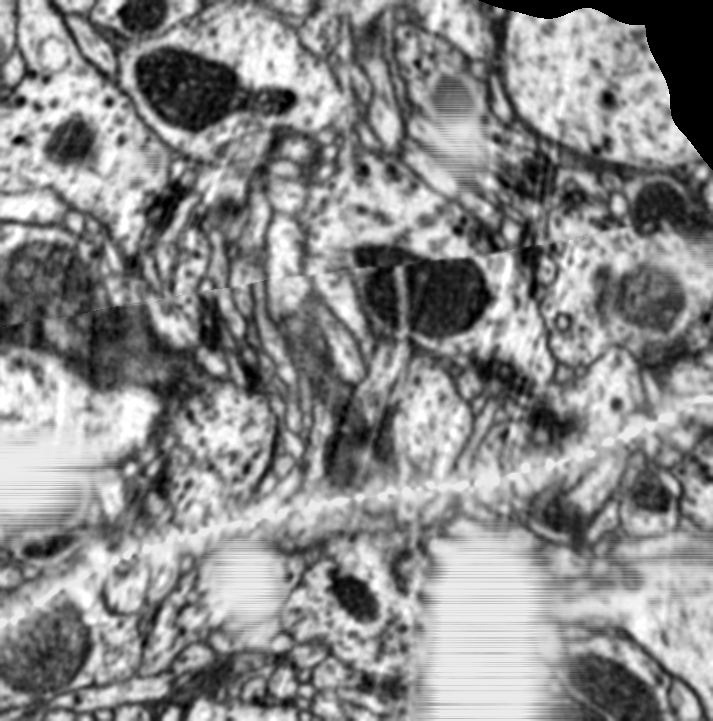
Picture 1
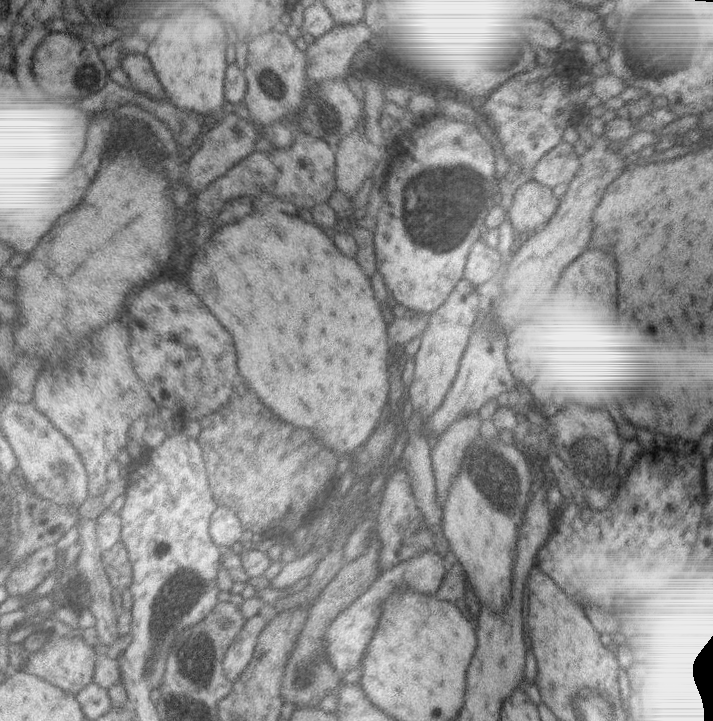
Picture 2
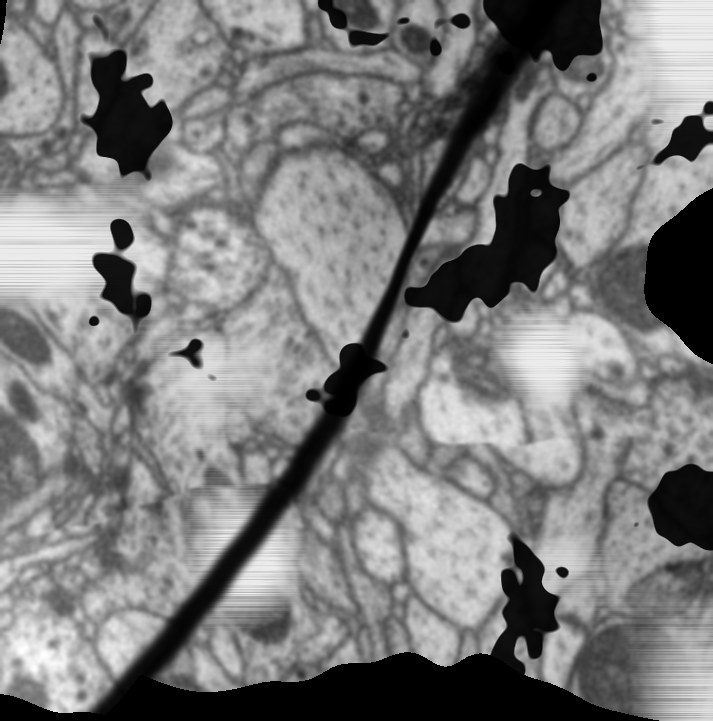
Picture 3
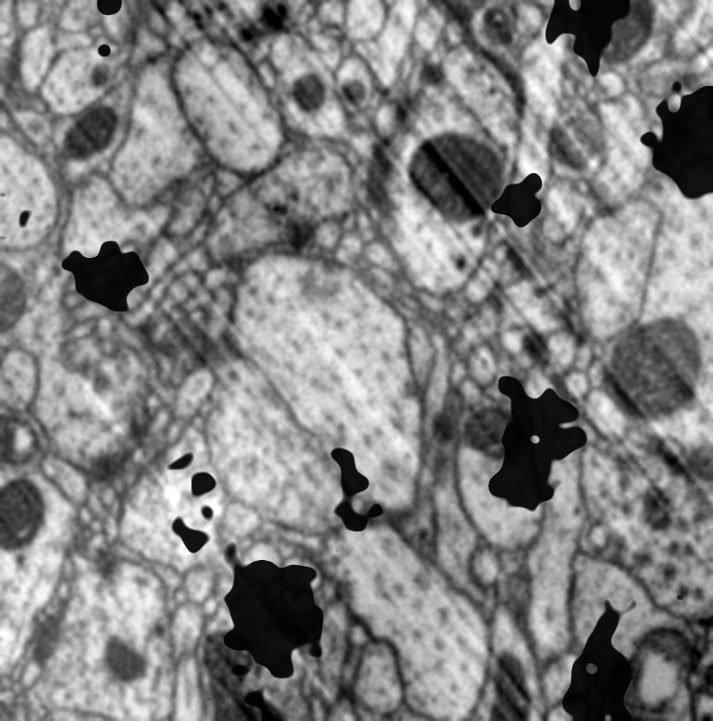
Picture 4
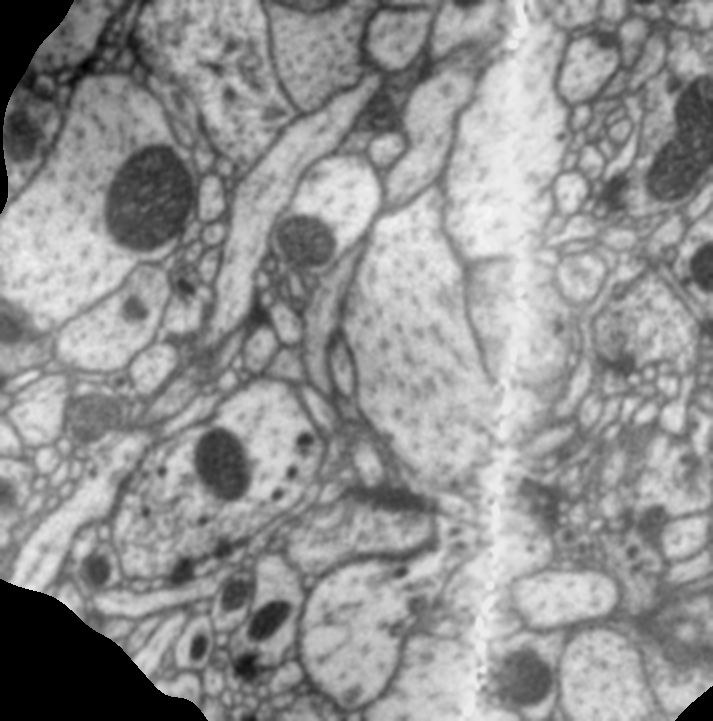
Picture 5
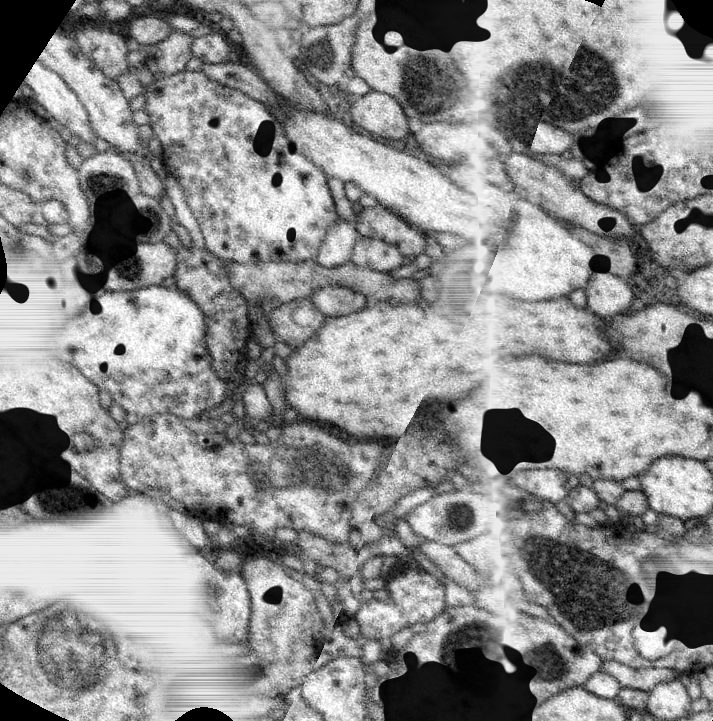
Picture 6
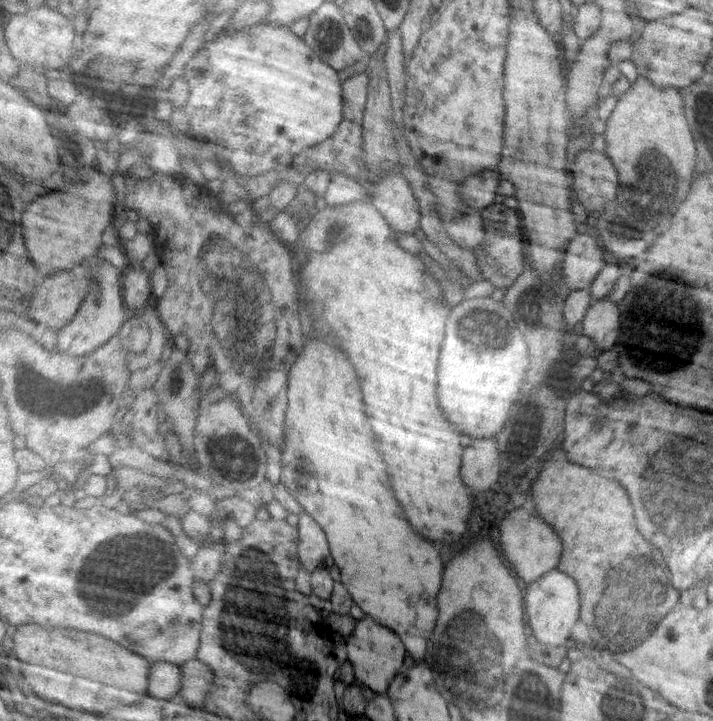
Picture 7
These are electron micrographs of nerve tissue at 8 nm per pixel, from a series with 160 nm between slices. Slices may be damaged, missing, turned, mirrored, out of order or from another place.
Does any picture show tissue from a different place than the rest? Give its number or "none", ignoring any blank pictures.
1

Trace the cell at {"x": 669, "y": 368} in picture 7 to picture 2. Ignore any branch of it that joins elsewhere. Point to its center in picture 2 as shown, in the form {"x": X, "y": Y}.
{"x": 683, "y": 222}

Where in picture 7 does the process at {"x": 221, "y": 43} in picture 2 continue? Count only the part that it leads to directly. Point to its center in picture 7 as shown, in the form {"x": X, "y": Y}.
{"x": 267, "y": 97}

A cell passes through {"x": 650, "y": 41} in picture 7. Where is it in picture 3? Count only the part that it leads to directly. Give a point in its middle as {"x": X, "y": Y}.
{"x": 619, "y": 106}

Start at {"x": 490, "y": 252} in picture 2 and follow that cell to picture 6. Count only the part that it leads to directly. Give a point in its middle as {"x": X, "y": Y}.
{"x": 382, "y": 221}

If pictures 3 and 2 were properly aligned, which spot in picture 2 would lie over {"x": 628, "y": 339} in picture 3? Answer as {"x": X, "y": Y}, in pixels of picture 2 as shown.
{"x": 612, "y": 424}

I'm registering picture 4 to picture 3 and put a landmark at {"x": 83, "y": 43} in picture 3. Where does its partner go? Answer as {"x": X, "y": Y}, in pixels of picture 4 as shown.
{"x": 69, "y": 149}

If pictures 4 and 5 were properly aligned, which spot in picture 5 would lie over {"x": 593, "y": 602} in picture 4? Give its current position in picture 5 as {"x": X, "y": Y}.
{"x": 326, "y": 55}

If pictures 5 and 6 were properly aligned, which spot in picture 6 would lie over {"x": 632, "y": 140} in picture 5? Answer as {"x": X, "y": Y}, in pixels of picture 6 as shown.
{"x": 600, "y": 529}

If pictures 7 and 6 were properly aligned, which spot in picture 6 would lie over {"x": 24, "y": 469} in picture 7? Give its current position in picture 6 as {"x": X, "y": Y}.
{"x": 322, "y": 679}

